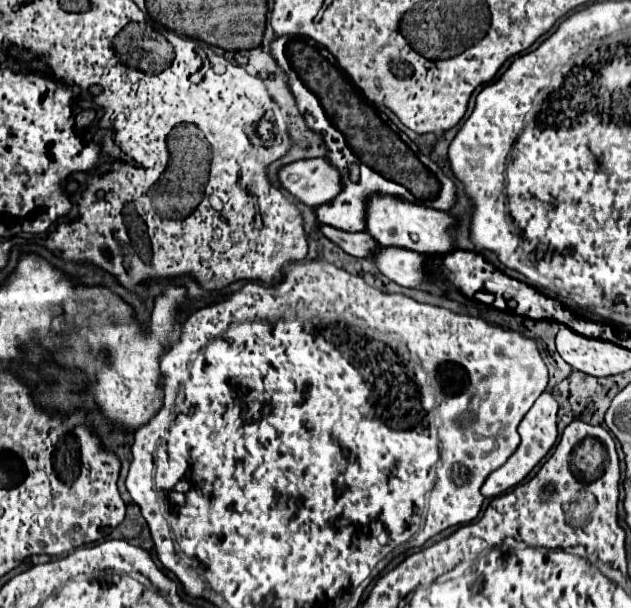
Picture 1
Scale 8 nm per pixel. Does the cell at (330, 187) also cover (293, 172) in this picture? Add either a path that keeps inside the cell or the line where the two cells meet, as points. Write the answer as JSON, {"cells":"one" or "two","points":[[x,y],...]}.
{"cells":"one","points":[[311,179]]}

